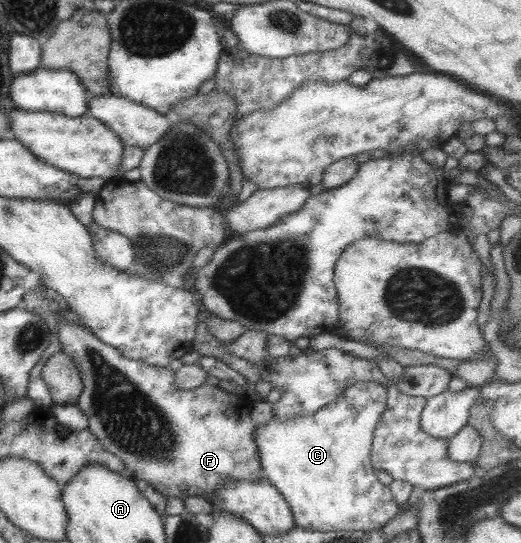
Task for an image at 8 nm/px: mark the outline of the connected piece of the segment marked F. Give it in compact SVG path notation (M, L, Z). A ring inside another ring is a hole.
M57 320L57 341L60 345L58 352L67 354L74 362L75 367L78 369L79 378L82 383L82 391L78 395L78 399L73 403L82 414L87 418L86 430L93 434L98 440L98 443L113 456L120 459L123 462L124 468L128 469L133 477L143 480L156 492L159 492L165 498L180 498L184 500L187 496L202 496L202 498L208 500L215 494L215 490L218 490L221 486L225 485L227 480L248 480L252 481L259 479L261 474L260 463L258 462L258 454L256 454L256 448L254 448L254 442L252 442L253 434L256 430L256 424L252 422L248 410L242 410L244 406L240 404L238 406L237 396L233 393L226 393L217 386L209 386L205 382L197 388L191 390L178 390L174 387L173 371L168 367L157 367L149 365L145 362L137 361L136 359L124 358L120 354L119 350L108 346L103 342L100 342L96 335L93 335L91 331L86 330L84 326L76 323Z

